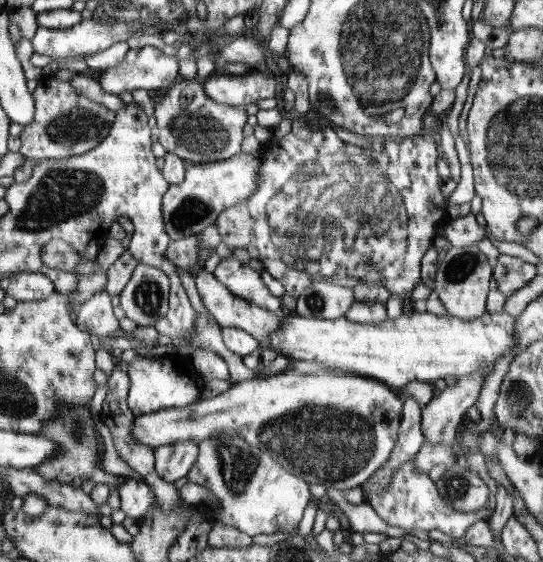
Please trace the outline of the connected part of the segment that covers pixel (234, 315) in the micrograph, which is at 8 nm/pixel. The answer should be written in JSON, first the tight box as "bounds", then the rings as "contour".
{"bounds":[195,269,282,348],"contour":[[[204,269],[197,272],[197,276],[195,276],[195,286],[197,287],[197,292],[205,308],[207,308],[208,312],[218,322],[219,326],[235,327],[248,332],[258,340],[259,345],[263,348],[269,346],[268,338],[275,331],[278,331],[282,325],[282,315],[269,312],[264,308],[251,304],[251,302],[247,302],[247,300],[241,300],[241,298],[233,296],[211,272],[208,273]]]}

